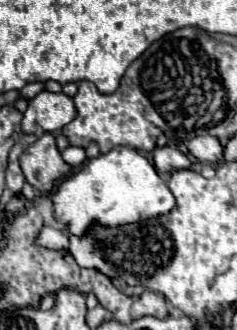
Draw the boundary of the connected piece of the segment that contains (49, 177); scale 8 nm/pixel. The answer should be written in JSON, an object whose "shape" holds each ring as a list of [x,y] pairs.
{"shape":[[[44,134],[34,144],[30,144],[20,156],[20,168],[26,182],[30,182],[38,192],[52,194],[58,178],[70,172],[70,166],[62,160],[54,134]]]}

